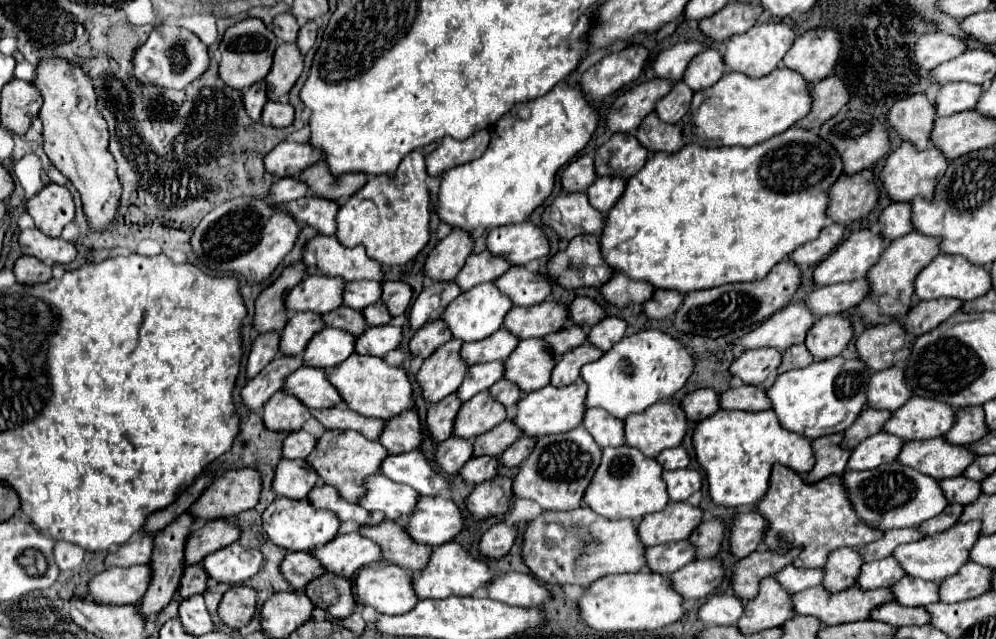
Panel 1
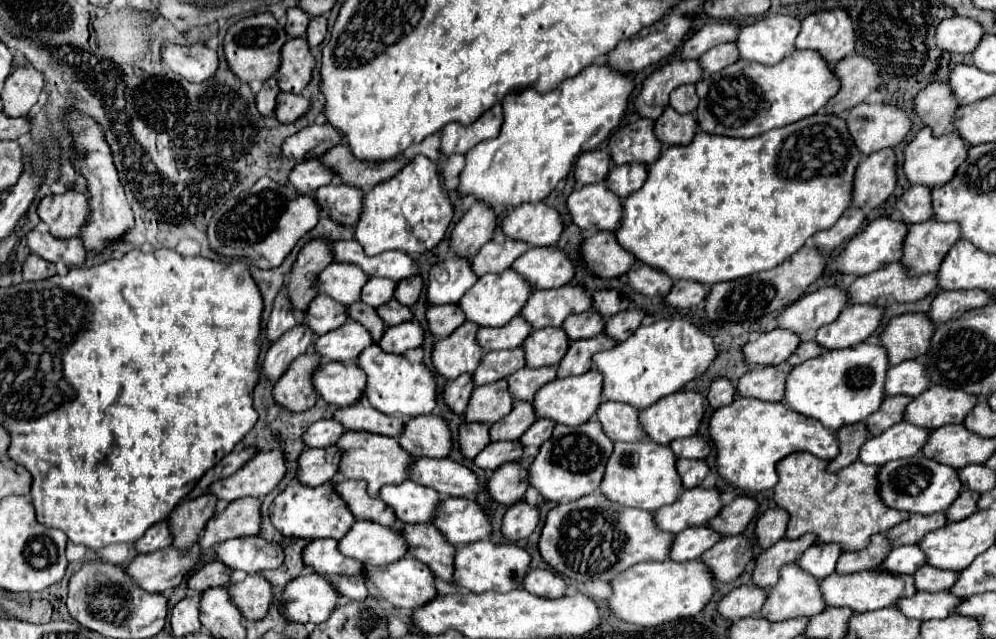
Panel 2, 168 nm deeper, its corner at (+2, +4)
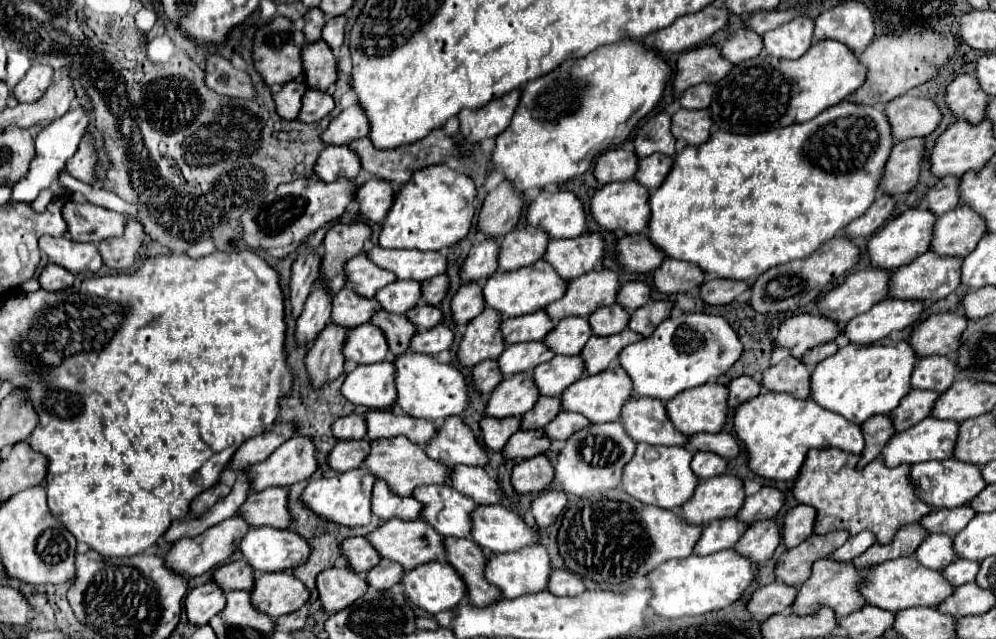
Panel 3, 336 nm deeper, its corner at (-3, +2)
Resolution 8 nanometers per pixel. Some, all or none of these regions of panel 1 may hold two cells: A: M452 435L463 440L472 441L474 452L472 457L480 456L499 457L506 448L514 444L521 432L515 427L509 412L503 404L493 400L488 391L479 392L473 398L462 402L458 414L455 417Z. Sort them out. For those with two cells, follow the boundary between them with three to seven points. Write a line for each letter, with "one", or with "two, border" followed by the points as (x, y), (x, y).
A: two, border (509, 417), (479, 434), (473, 441)

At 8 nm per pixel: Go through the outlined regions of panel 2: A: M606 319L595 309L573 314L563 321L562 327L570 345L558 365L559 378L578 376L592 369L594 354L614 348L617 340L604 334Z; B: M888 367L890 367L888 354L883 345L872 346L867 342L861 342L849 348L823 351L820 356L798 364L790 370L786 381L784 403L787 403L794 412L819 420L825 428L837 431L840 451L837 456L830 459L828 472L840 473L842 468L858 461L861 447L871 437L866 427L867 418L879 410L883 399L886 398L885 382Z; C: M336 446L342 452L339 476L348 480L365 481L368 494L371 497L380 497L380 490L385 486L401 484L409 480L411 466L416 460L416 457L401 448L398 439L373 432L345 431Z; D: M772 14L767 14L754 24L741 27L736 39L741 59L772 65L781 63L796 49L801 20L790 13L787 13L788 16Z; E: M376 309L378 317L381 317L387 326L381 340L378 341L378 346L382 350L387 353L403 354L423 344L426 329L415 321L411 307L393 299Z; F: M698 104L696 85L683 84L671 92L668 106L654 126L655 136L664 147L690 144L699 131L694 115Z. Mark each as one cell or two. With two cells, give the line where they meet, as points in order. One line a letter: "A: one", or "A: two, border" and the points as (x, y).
A: two, border (603, 332), (592, 337), (570, 341)
B: two, border (865, 421), (846, 423), (837, 431)
C: one
D: one
E: two, border (414, 320), (403, 321), (387, 327)
F: two, border (668, 105), (679, 113), (693, 113)

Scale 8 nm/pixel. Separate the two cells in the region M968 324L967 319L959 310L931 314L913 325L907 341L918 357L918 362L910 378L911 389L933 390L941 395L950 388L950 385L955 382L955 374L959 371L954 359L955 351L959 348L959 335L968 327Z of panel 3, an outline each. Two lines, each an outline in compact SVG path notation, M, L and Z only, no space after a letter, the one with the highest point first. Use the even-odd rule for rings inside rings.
M960 310L931 314L913 325L907 341L918 359L930 355L954 358L959 348L959 335L968 324Z
M938 355L920 358L910 378L911 389L933 390L941 395L955 382L958 371L954 358Z

